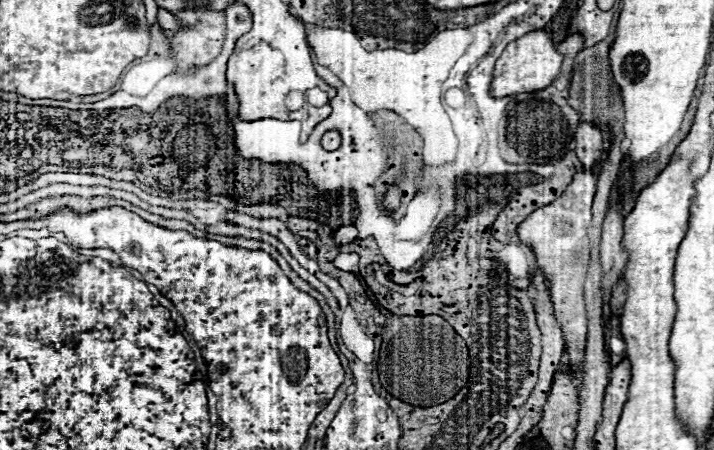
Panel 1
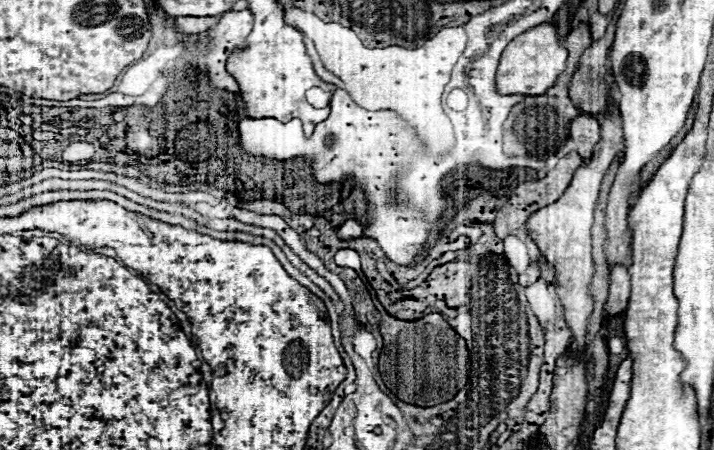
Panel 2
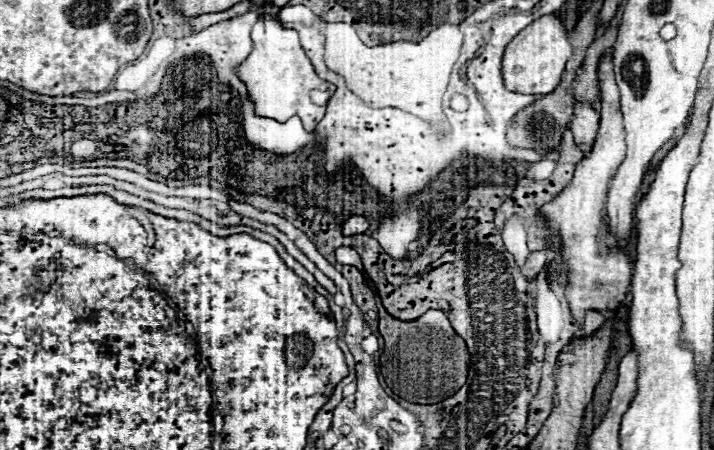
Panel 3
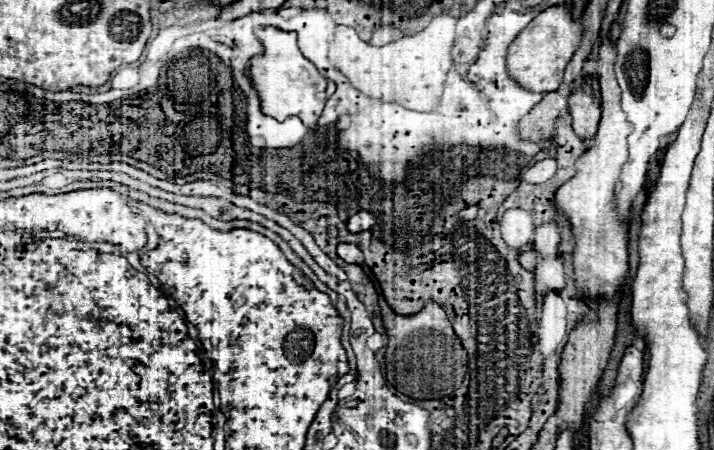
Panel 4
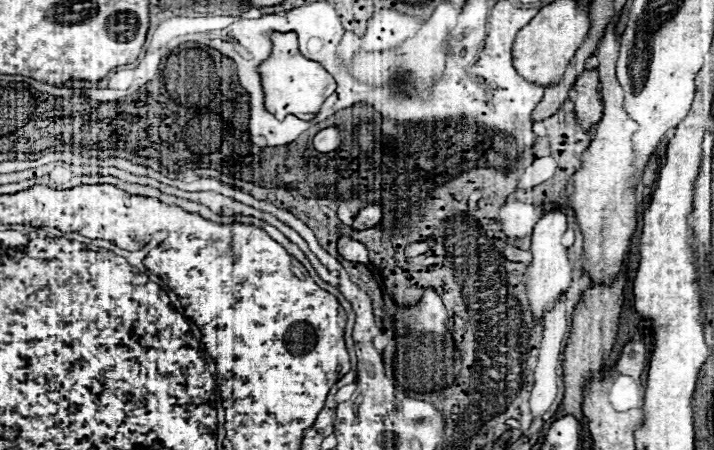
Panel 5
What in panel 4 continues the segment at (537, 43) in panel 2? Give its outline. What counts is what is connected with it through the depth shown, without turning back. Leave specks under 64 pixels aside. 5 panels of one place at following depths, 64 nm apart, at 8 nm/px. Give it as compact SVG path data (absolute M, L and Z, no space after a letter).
M570 4L550 6L540 12L510 44L508 72L524 88L534 92L552 92L562 84L562 74L582 40L582 22L572 20Z

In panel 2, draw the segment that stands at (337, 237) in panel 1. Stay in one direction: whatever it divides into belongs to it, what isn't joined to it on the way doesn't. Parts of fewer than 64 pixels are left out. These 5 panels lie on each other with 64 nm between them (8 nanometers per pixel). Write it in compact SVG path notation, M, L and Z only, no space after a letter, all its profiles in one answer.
M346 220L340 228L338 228L338 236L342 240L350 240L350 238L358 238L364 232L364 224L360 220Z

